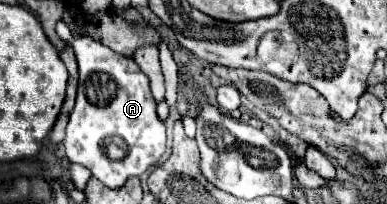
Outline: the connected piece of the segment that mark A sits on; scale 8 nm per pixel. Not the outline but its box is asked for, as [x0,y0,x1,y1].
[55,20,165,188]

